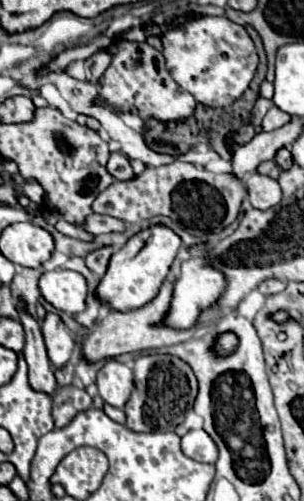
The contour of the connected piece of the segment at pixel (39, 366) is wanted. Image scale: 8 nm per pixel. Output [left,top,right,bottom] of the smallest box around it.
[16,303,56,395]

